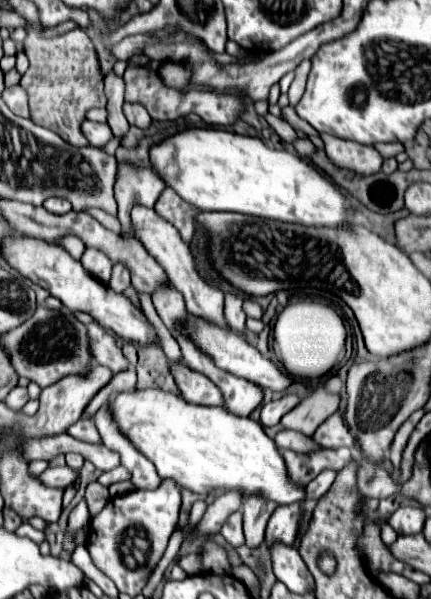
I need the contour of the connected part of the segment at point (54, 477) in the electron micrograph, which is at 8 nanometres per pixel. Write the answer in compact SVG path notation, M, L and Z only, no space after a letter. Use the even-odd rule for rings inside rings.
M68 465L66 467L48 467L42 475L40 475L42 483L44 485L50 485L50 487L68 487L72 485L76 479L78 479L78 471L70 469Z

